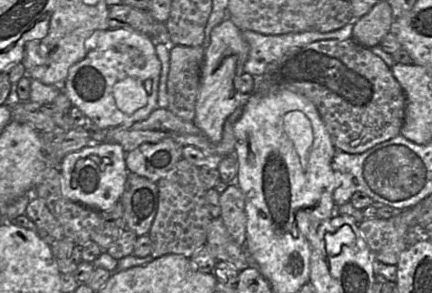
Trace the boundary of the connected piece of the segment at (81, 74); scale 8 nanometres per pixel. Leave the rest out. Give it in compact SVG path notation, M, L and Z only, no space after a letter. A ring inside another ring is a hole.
M119 27L111 30L95 31L86 41L85 58L68 71L61 91L68 97L74 107L80 109L97 127L111 129L129 127L136 122L147 119L158 108L158 86L161 63L156 55L152 39L131 27ZM127 78L135 78L144 83L148 93L147 104L132 115L121 112L113 96L114 85Z

